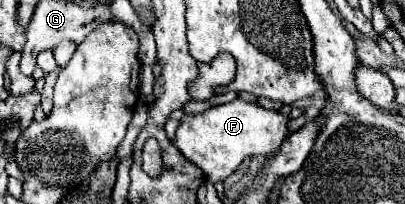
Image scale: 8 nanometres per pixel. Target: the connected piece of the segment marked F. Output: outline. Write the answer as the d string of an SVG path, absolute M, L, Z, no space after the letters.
M234 99L224 105L212 105L200 115L184 117L176 131L174 145L182 151L186 159L204 169L206 177L212 183L218 183L232 175L246 157L254 155L268 157L276 153L284 139L290 135L288 121L290 117L284 115L282 111L272 111L260 107L258 103Z

